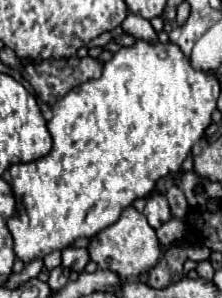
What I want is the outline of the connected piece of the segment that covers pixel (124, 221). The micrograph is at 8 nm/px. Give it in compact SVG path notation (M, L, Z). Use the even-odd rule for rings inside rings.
M125 207L117 223L109 225L107 229L103 229L95 237L91 237L87 251L89 251L91 261L95 261L101 269L109 269L127 281L137 279L141 273L149 271L161 255L161 247L159 247L155 231L147 223L145 215L139 213L135 207Z

